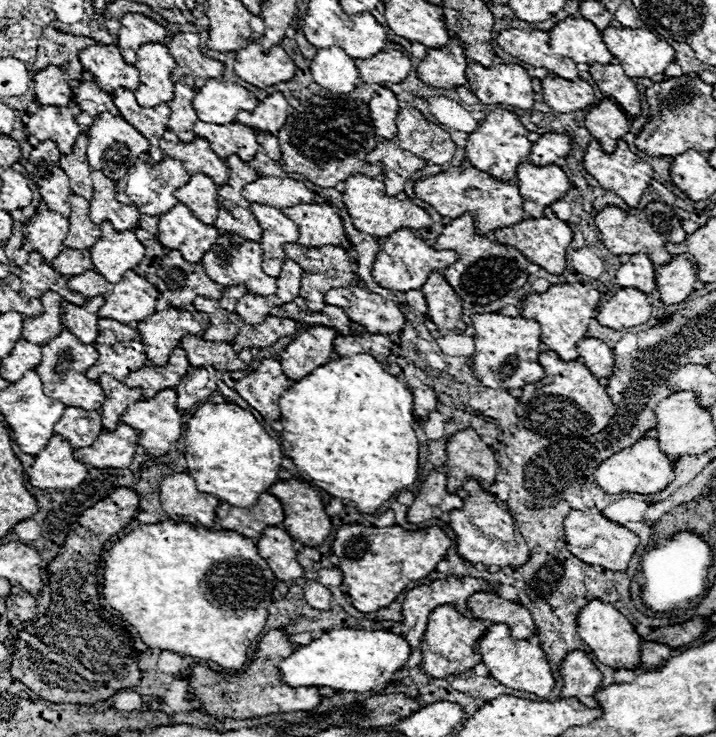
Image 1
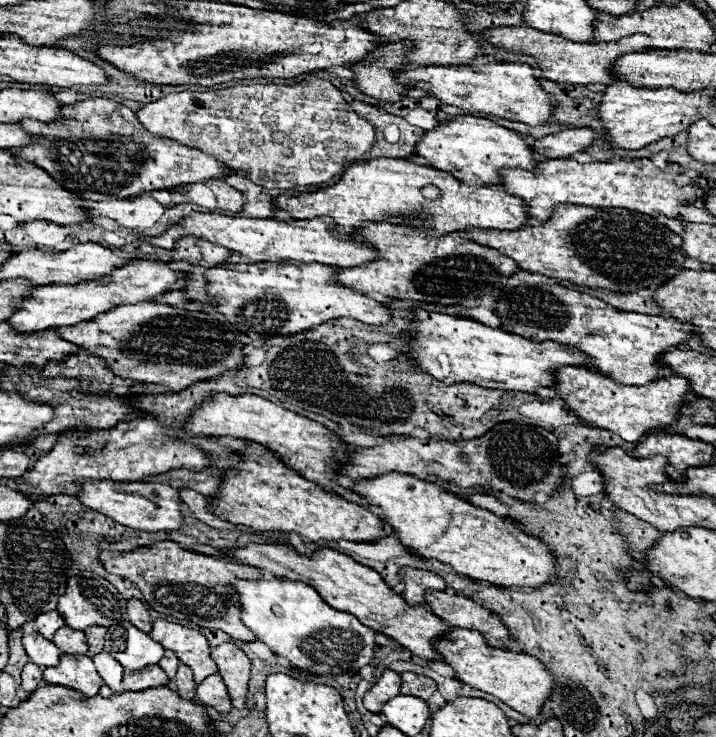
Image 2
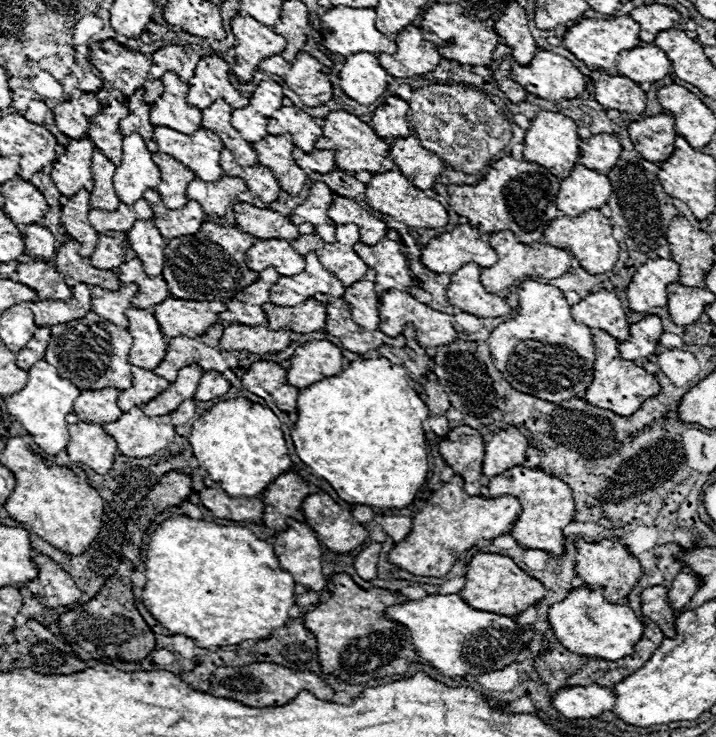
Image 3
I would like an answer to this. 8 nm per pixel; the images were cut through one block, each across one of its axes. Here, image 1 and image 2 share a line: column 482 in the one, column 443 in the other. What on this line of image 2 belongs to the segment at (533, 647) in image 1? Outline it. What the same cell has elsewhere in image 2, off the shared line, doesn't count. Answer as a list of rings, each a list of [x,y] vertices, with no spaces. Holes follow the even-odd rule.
[[[450,628],[450,632],[444,634],[434,648],[436,652],[440,652],[442,662],[456,672],[456,678],[460,682],[500,698],[504,704],[528,718],[538,716],[540,706],[548,700],[554,688],[554,676],[536,658],[512,650],[492,648],[484,642],[482,634],[474,630]]]

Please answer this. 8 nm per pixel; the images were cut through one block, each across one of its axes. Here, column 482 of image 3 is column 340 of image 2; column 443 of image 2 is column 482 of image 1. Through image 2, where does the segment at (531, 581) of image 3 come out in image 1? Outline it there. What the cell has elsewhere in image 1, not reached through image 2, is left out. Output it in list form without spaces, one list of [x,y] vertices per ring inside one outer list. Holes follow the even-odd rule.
[[[452,604],[436,608],[428,618],[428,628],[426,628],[424,640],[420,644],[422,656],[424,656],[422,658],[424,672],[430,676],[436,676],[436,678],[444,678],[450,674],[472,670],[482,660],[482,656],[474,652],[474,644],[484,636],[486,630],[488,630],[488,626],[484,622],[480,622],[476,618],[466,618]]]

